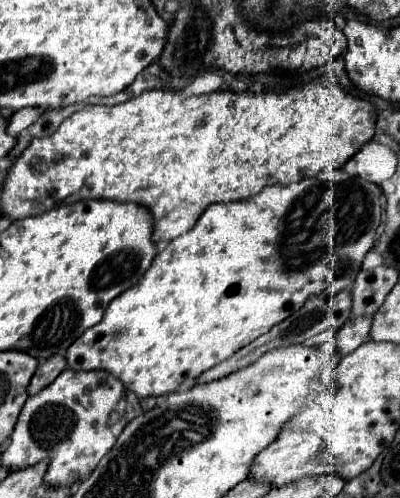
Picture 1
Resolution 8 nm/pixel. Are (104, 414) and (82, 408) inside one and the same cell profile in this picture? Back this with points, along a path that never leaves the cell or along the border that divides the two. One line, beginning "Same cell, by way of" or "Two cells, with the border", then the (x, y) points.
Same cell, by way of (90, 415)

